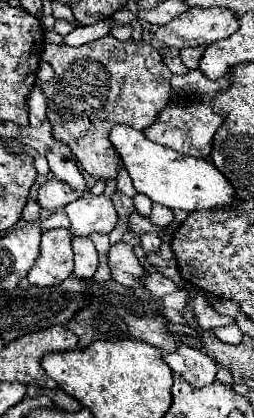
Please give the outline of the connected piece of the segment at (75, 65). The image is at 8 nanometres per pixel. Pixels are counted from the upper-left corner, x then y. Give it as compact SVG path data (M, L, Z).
M113 36L79 48L45 44L41 58L55 70L51 80L37 82L47 98L47 118L53 124L53 136L71 148L85 172L99 180L115 178L121 160L107 138L109 130L115 124L129 124L137 130L151 126L155 116L169 104L171 70L145 40L121 42Z

